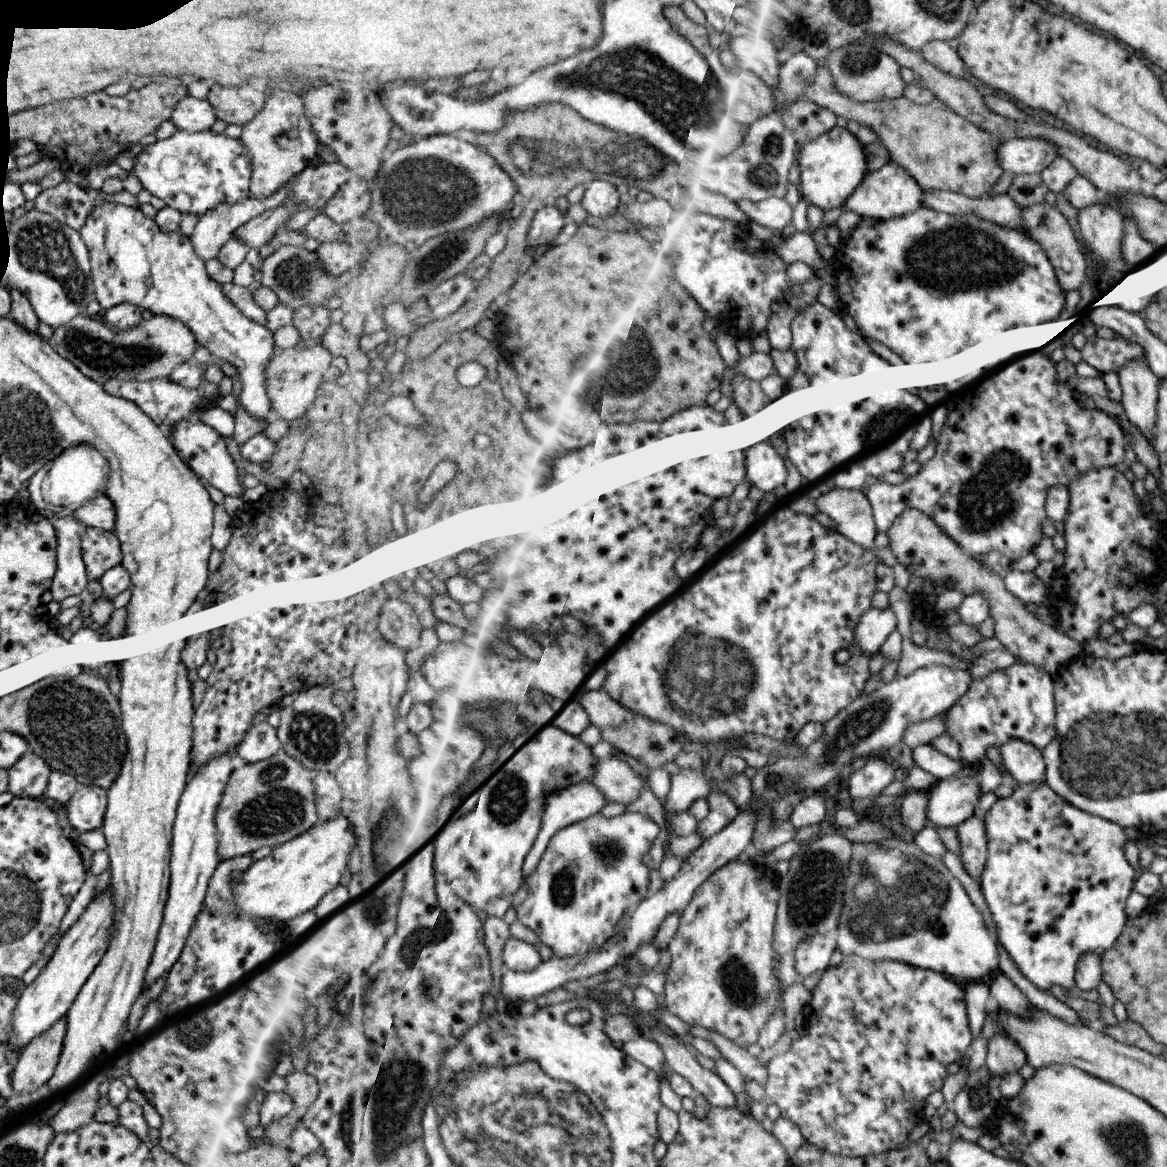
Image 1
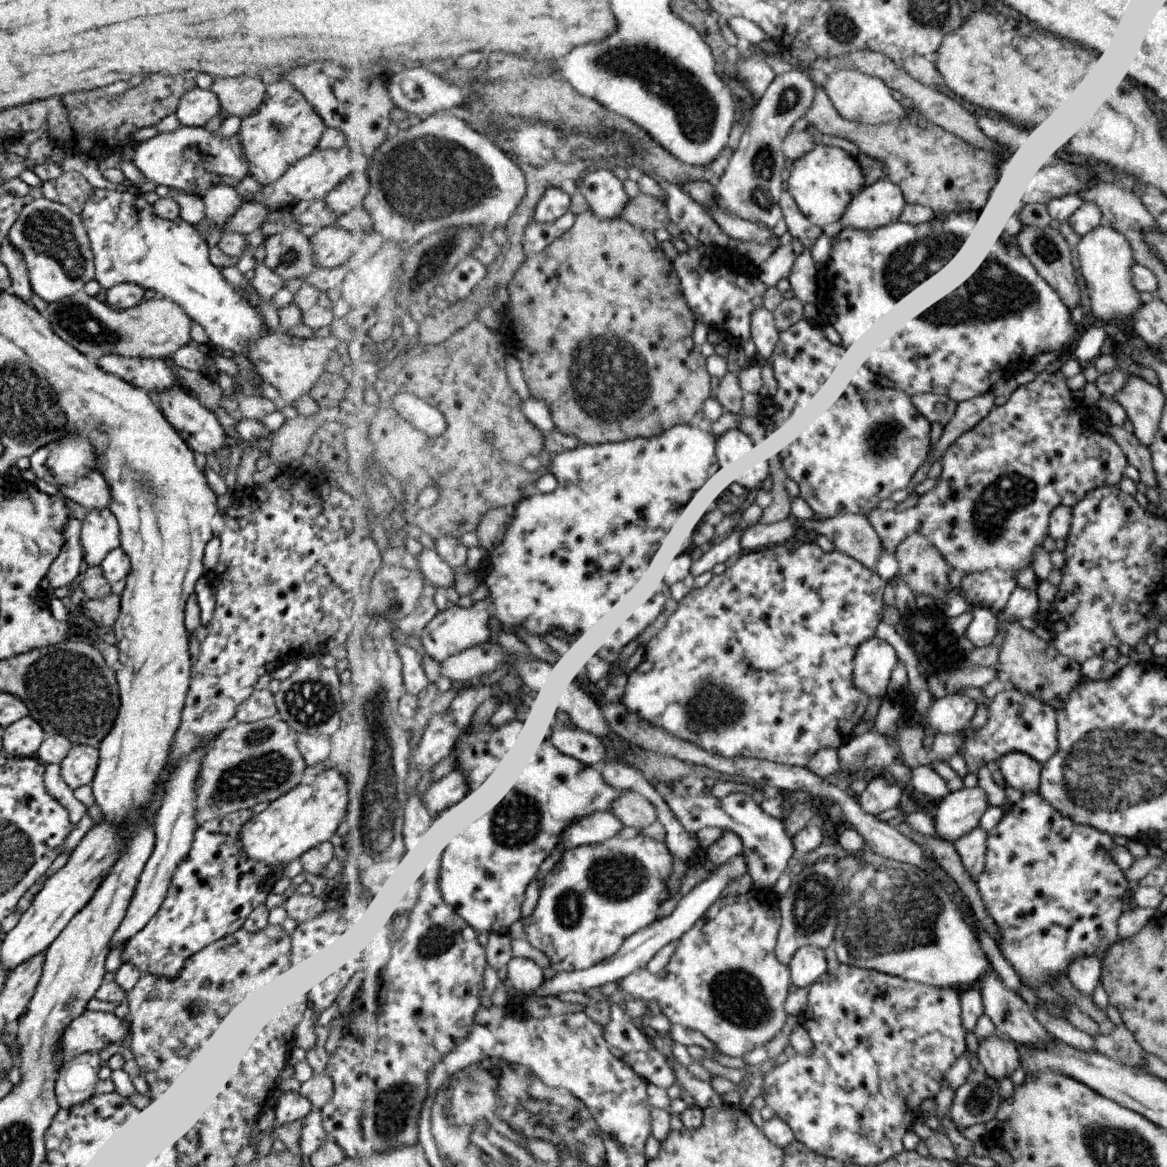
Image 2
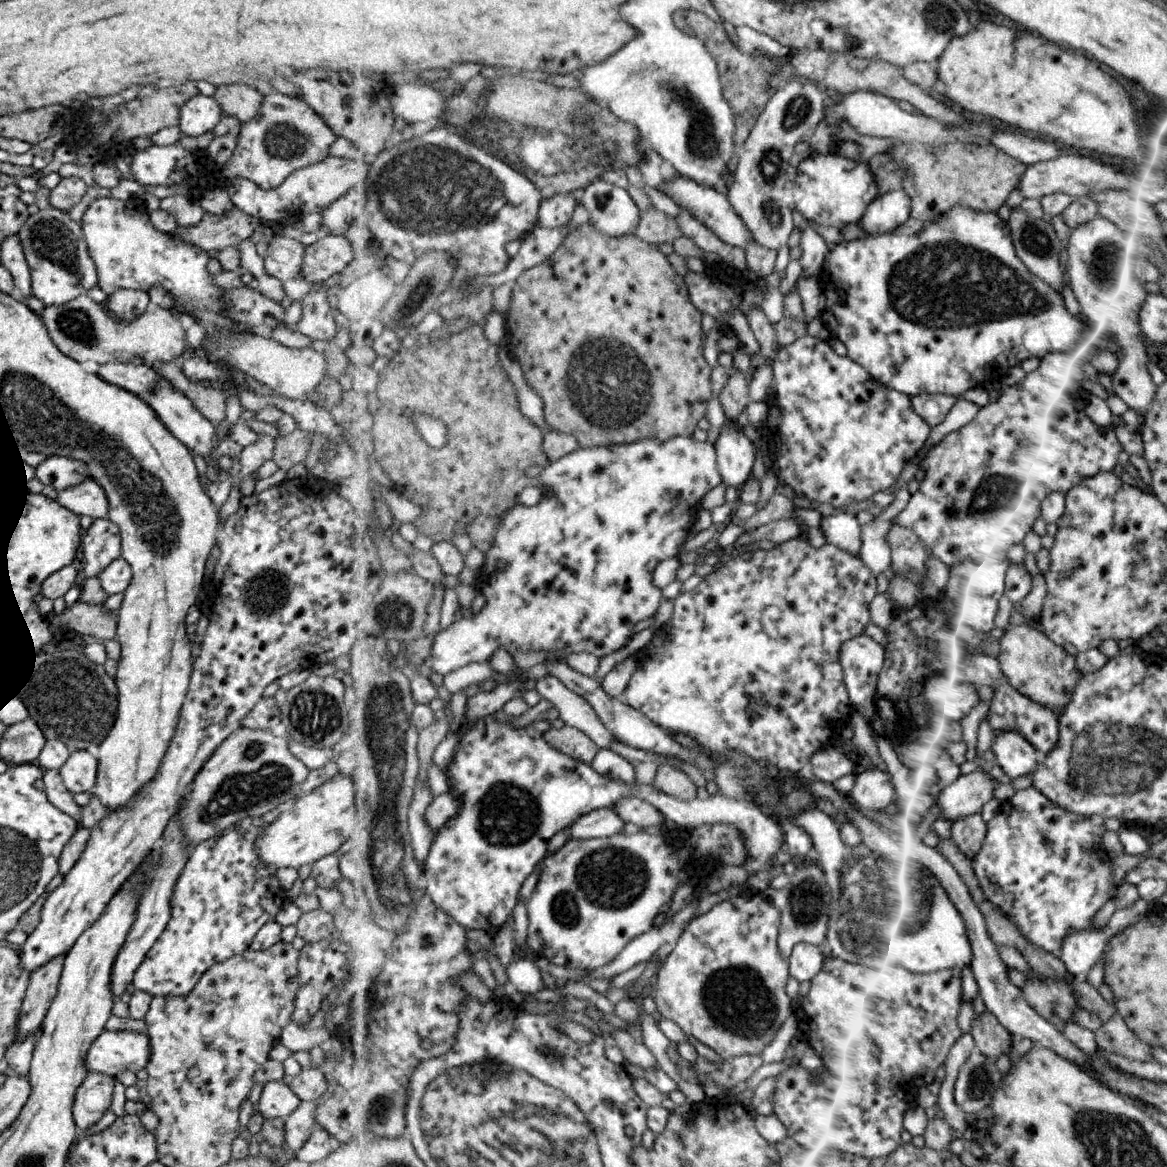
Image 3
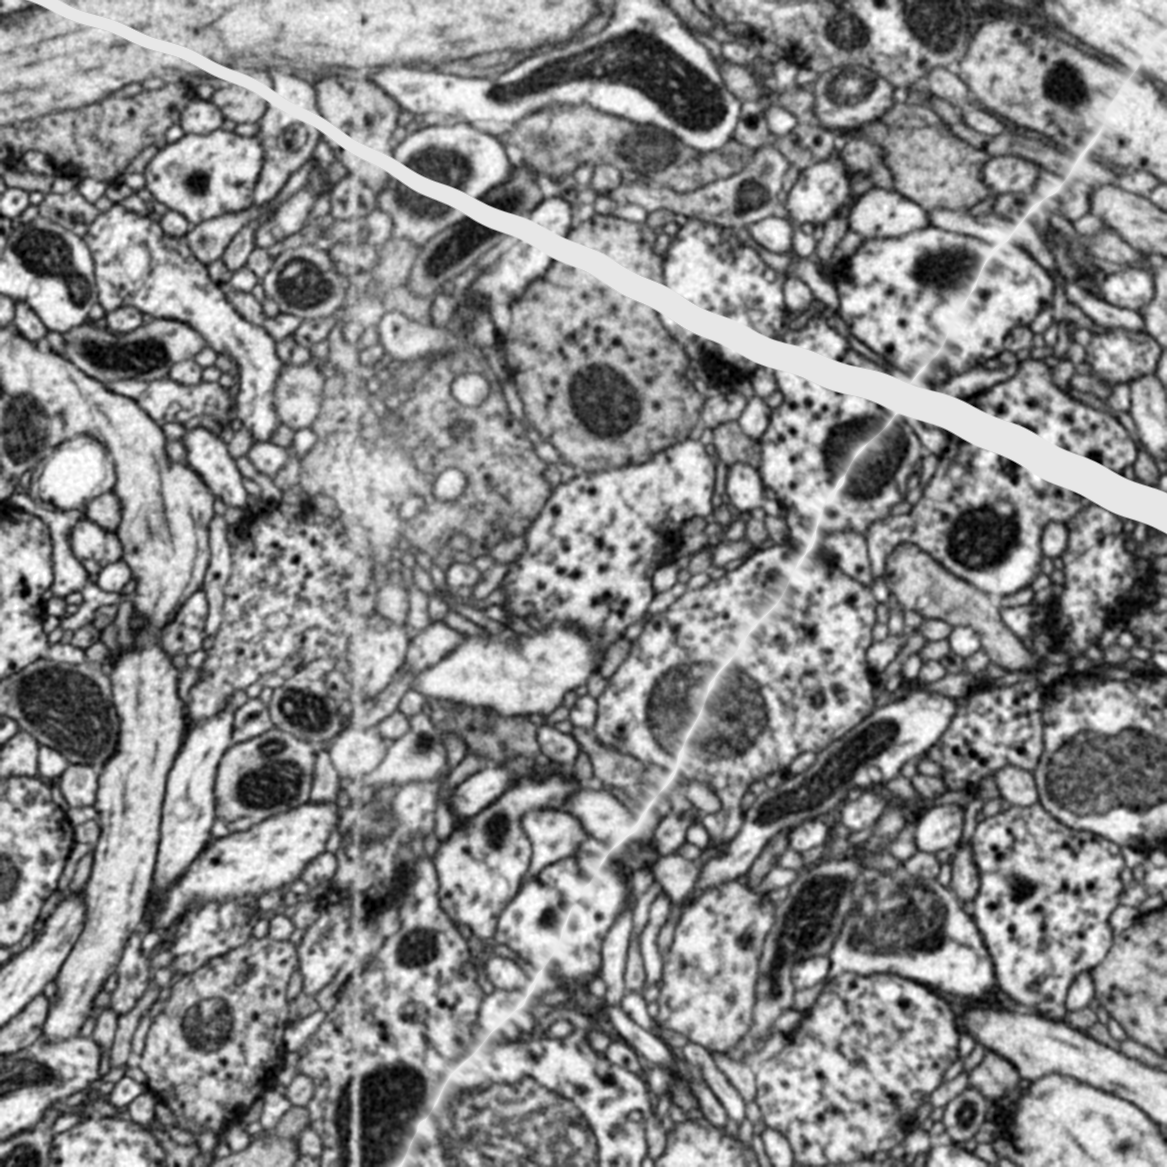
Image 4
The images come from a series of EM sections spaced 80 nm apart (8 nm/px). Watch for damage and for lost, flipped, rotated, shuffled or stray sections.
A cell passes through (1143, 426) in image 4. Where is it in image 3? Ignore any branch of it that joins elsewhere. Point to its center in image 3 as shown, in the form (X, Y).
(1100, 264)

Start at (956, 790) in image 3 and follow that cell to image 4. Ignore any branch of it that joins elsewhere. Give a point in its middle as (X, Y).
(942, 828)

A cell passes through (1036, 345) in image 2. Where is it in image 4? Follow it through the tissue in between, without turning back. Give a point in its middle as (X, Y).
(935, 303)

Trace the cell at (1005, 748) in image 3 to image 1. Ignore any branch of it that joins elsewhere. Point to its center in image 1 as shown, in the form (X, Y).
(1025, 762)

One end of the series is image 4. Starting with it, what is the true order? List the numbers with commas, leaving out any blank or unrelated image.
4, 1, 2, 3

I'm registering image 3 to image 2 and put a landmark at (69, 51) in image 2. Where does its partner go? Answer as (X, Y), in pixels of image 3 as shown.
(71, 59)

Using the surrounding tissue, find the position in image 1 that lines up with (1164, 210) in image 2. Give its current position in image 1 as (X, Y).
(1164, 182)

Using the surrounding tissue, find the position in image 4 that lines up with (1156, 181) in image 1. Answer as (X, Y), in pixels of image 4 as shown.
(1154, 187)

